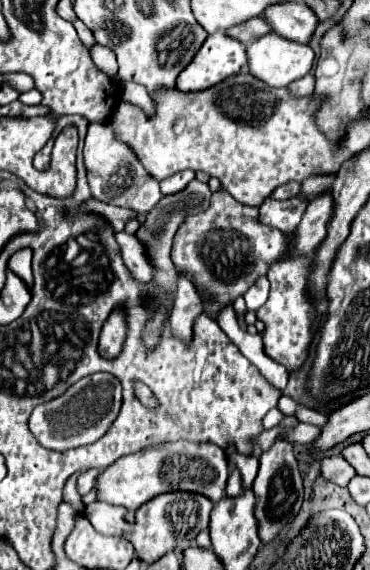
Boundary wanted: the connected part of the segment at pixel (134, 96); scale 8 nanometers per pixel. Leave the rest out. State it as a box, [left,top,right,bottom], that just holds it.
[121,84,153,116]

